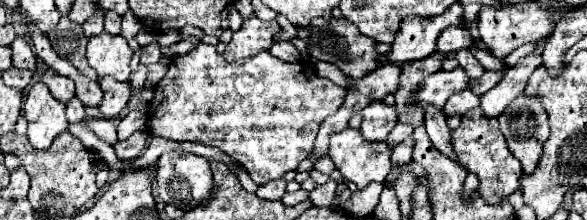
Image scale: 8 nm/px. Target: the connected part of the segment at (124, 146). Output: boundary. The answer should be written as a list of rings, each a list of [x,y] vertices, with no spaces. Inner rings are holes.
[[[140,130],[140,132],[134,132],[130,138],[126,138],[122,142],[116,142],[114,150],[116,150],[118,160],[134,160],[134,158],[138,158],[140,152],[144,150],[144,146],[146,146],[146,140],[148,140],[148,132]]]

